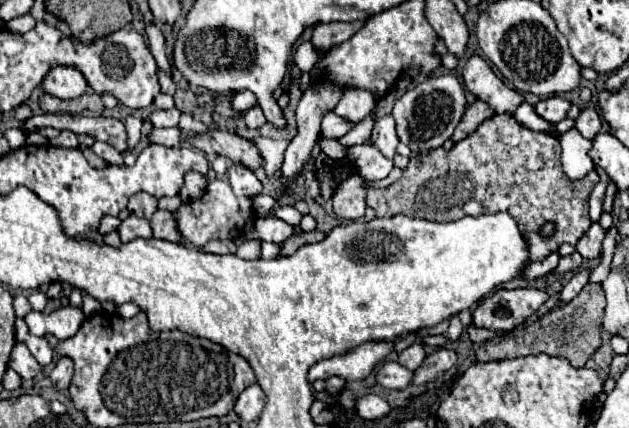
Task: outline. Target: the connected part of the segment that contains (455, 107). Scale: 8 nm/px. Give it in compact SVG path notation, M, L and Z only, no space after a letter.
M430 75L414 89L408 89L394 105L392 115L396 119L396 131L402 143L406 143L412 153L430 151L444 145L446 139L452 137L456 125L462 121L466 113L466 95L464 87L456 79L456 75Z

